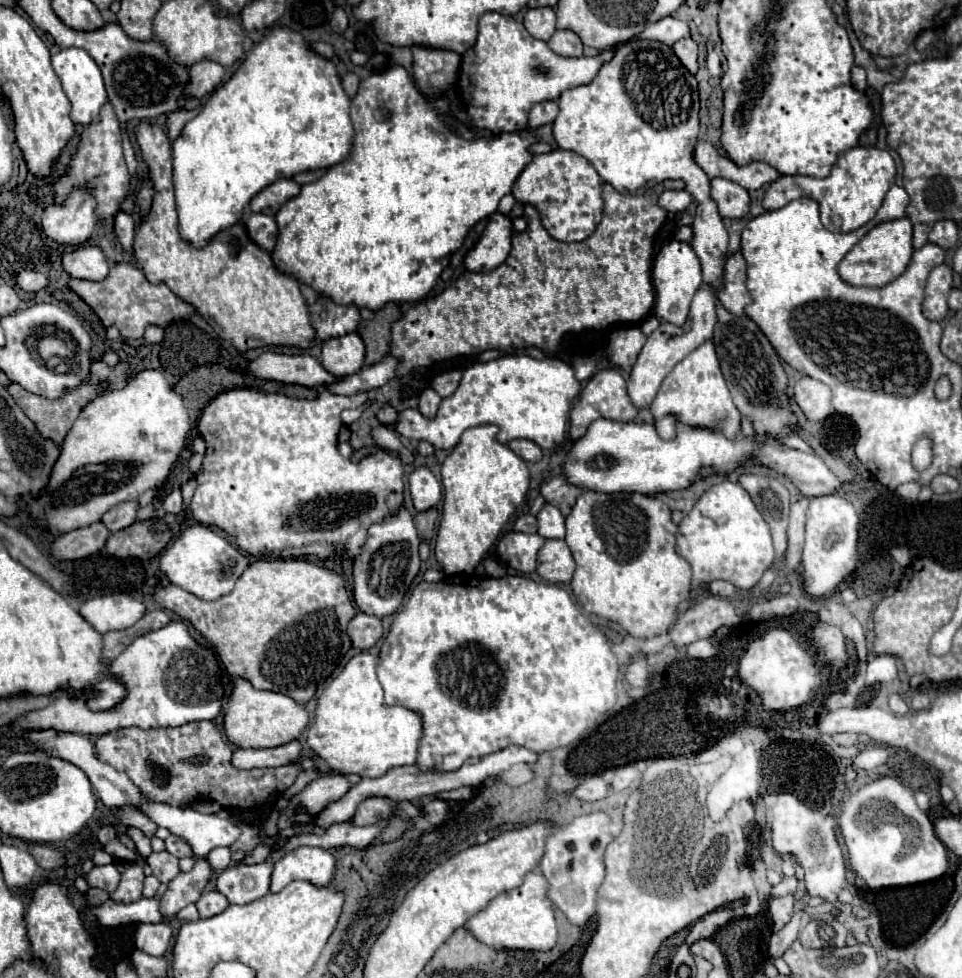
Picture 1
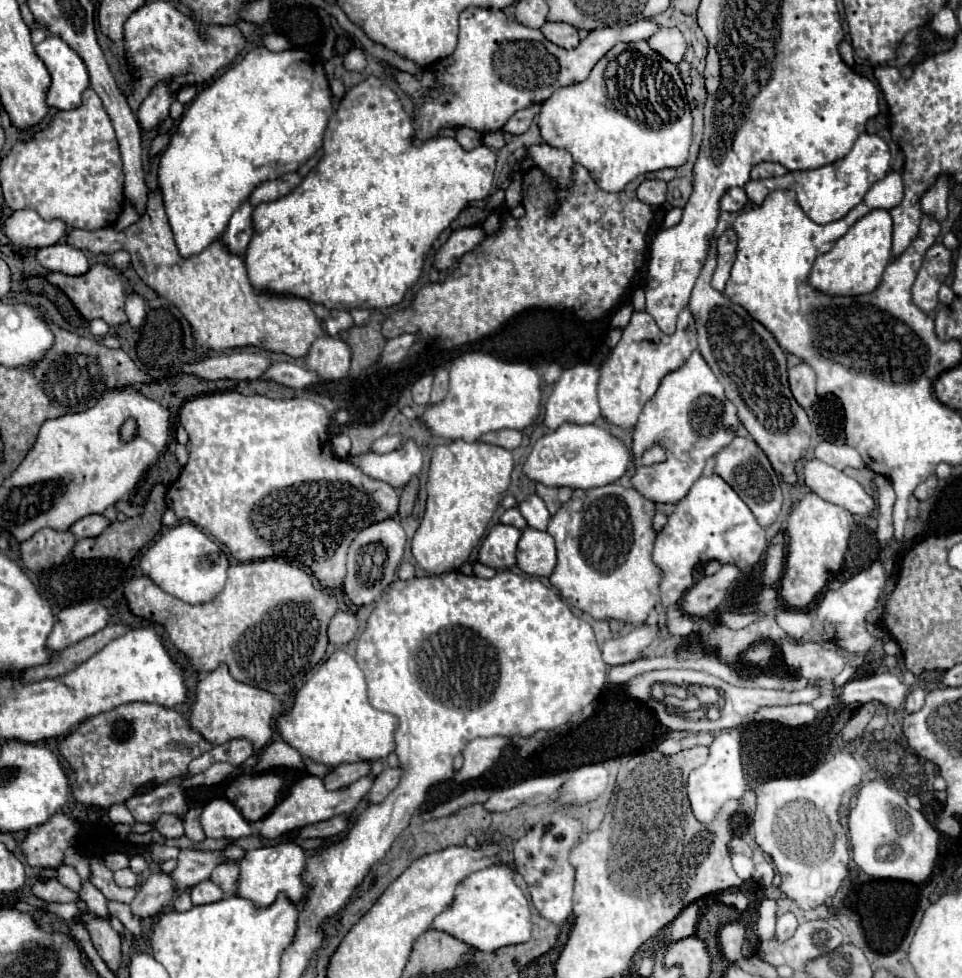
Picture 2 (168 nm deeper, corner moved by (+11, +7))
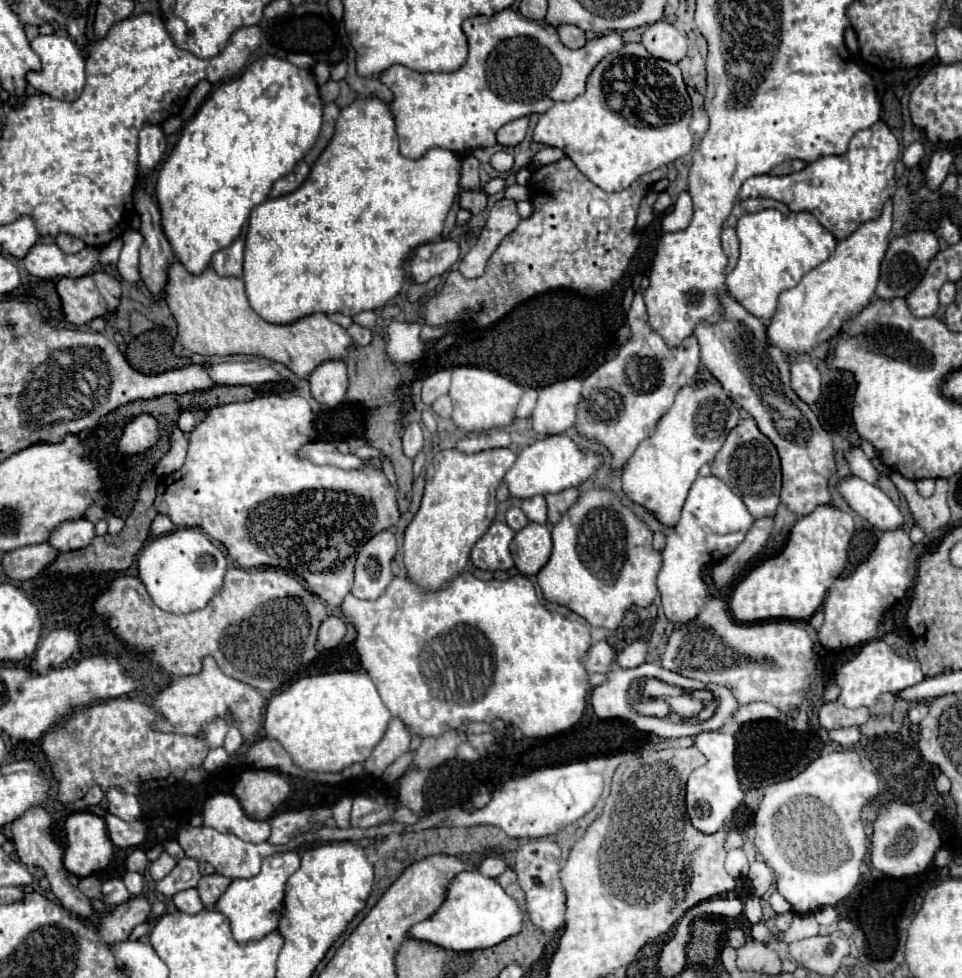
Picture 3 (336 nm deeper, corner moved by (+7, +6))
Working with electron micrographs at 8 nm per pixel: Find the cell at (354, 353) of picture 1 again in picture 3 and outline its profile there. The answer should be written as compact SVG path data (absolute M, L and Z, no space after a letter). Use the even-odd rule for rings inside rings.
M326 361L308 377L312 397L326 407L336 407L346 397L348 375L344 361Z

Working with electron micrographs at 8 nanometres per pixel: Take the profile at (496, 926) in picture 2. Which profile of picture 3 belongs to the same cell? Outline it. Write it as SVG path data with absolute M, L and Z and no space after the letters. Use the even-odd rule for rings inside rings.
M478 869L458 873L448 891L444 903L434 911L432 917L410 927L408 937L434 943L452 951L474 951L488 949L504 939L520 933L522 929L522 911L518 903L504 893L504 889L492 879L482 875Z

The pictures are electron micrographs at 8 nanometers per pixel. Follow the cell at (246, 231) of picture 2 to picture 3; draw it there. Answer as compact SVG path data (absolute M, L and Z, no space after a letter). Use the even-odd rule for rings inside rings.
M238 237L230 247L218 251L212 257L212 269L220 277L242 277L244 261L244 237Z

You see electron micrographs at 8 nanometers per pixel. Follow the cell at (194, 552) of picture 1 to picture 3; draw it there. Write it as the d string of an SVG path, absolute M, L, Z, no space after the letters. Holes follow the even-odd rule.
M192 527L192 529L176 529L172 533L166 533L162 537L152 539L140 553L138 557L138 579L144 583L150 599L164 611L168 613L192 613L196 609L206 607L210 597L222 587L224 573L226 573L228 561L224 553L202 533L202 529Z

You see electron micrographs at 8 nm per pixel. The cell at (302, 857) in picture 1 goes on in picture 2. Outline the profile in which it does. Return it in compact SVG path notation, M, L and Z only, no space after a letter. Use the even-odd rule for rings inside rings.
M286 842L286 844L276 844L276 846L264 846L264 848L256 848L246 852L246 856L240 862L240 872L242 872L242 880L240 880L240 888L238 888L238 896L252 900L256 906L264 908L268 904L274 902L278 892L286 892L290 896L290 900L294 900L296 904L300 904L308 892L308 886L304 882L304 872L306 872L306 854L304 850L294 844L294 842Z

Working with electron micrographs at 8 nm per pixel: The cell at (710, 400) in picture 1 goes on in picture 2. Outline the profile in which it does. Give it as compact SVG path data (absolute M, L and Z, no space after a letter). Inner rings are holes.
M694 350L678 370L662 378L656 394L644 404L632 438L634 456L642 456L646 448L658 444L666 450L666 462L652 466L638 464L632 476L634 488L654 502L674 504L682 500L702 476L706 460L732 442L738 426L736 406L724 396L724 386L716 380L702 354Z

